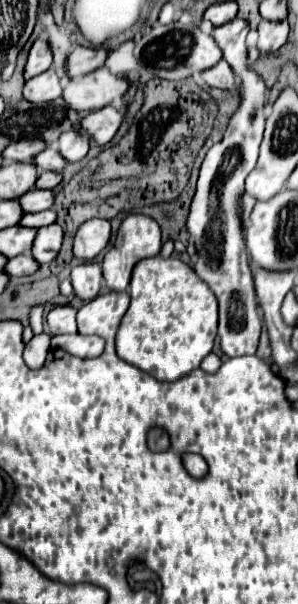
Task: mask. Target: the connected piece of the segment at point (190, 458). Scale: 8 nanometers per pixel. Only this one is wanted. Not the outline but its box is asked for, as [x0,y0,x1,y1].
[184,454,208,476]

